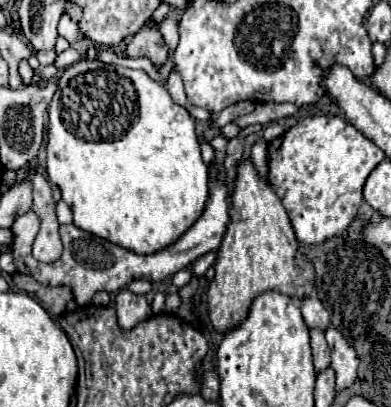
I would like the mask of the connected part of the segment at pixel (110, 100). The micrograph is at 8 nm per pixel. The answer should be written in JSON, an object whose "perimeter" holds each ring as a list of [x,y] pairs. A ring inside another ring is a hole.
{"perimeter":[[[80,60],[72,66],[68,66],[60,78],[58,78],[58,90],[52,98],[52,104],[48,108],[48,130],[46,130],[46,172],[52,184],[56,184],[62,192],[62,200],[72,208],[74,214],[74,226],[80,230],[86,230],[94,236],[100,236],[104,240],[110,240],[122,248],[128,248],[136,254],[152,254],[158,252],[160,248],[166,248],[174,240],[178,240],[202,214],[204,204],[208,200],[208,166],[200,158],[200,144],[196,138],[194,122],[190,114],[178,106],[170,92],[156,84],[154,80],[148,78],[144,70],[132,70],[124,66],[114,66],[114,64],[104,64],[102,60]]]}

